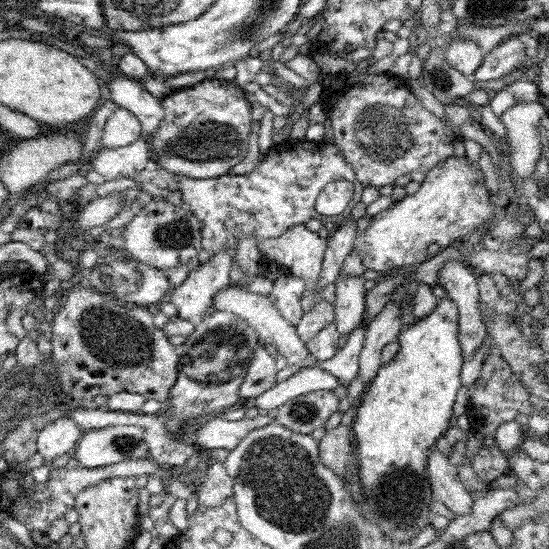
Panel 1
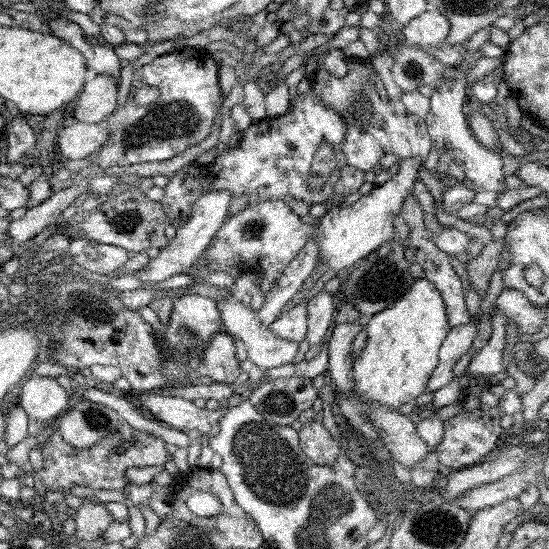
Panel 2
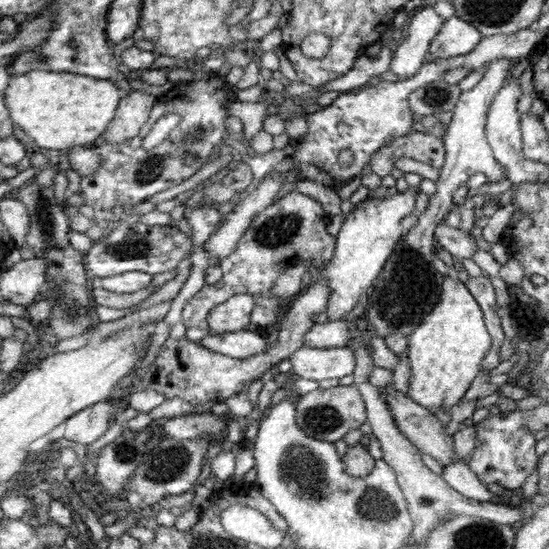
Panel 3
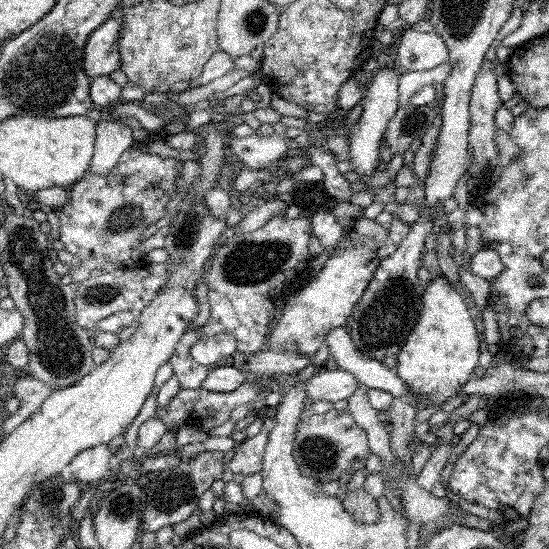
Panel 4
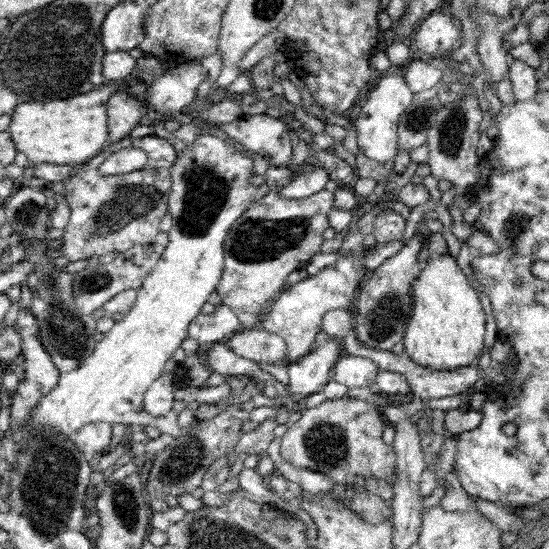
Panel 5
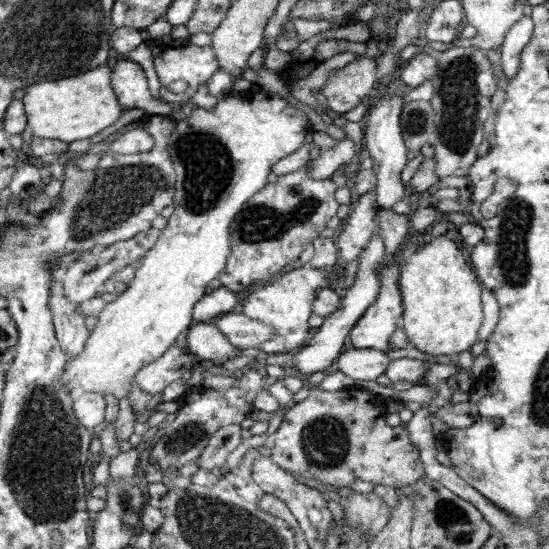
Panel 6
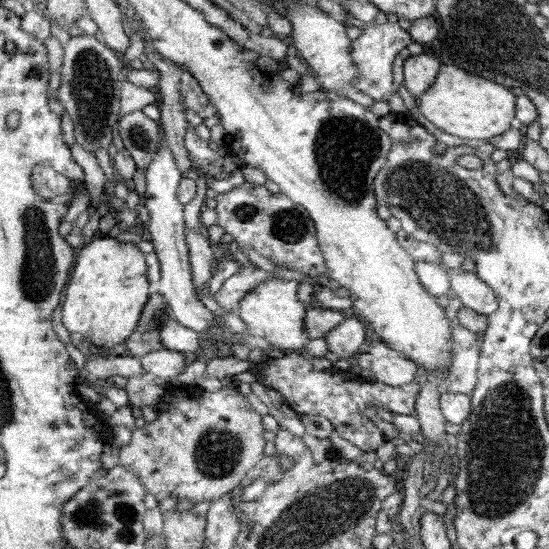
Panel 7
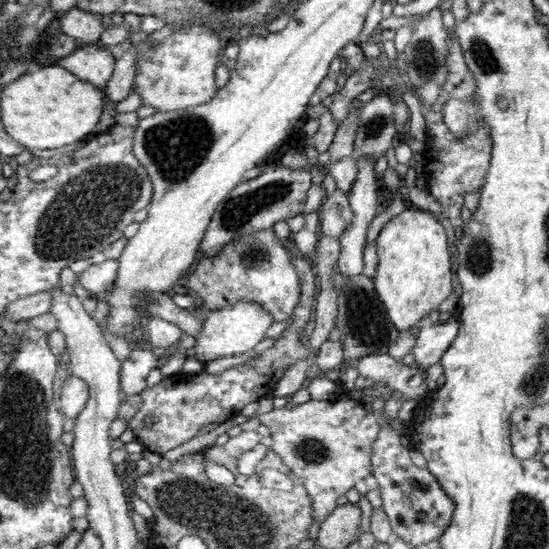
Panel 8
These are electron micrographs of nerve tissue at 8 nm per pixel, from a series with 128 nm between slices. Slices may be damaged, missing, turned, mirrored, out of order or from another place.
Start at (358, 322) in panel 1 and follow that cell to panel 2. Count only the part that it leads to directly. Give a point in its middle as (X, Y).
(322, 314)

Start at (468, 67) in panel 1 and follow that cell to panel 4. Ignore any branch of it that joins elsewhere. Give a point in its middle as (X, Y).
(419, 51)

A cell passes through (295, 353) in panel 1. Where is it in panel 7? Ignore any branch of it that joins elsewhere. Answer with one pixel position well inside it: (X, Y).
(164, 363)

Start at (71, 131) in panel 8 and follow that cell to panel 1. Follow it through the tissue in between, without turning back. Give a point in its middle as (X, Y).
(46, 82)

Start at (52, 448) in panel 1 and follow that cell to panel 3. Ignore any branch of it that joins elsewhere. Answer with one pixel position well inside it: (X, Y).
(84, 428)

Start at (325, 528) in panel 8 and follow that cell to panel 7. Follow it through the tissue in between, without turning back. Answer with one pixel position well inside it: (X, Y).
(183, 530)

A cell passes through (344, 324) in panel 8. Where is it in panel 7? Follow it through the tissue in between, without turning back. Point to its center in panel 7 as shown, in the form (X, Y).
(145, 338)

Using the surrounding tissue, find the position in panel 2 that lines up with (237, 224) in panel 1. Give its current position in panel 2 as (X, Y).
(211, 213)

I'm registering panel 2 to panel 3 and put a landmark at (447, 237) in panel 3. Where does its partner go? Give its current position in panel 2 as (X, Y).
(423, 227)

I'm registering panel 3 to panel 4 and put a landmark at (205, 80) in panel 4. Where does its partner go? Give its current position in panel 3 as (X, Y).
(228, 43)

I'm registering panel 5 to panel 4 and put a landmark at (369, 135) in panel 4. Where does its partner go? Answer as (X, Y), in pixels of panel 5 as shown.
(381, 120)

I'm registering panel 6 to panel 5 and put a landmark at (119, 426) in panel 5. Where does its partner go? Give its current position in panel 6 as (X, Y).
(115, 407)

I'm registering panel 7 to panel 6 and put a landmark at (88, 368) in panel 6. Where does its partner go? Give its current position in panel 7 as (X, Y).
(460, 372)

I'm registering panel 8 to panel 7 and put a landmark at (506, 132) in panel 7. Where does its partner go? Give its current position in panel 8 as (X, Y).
(10, 143)

